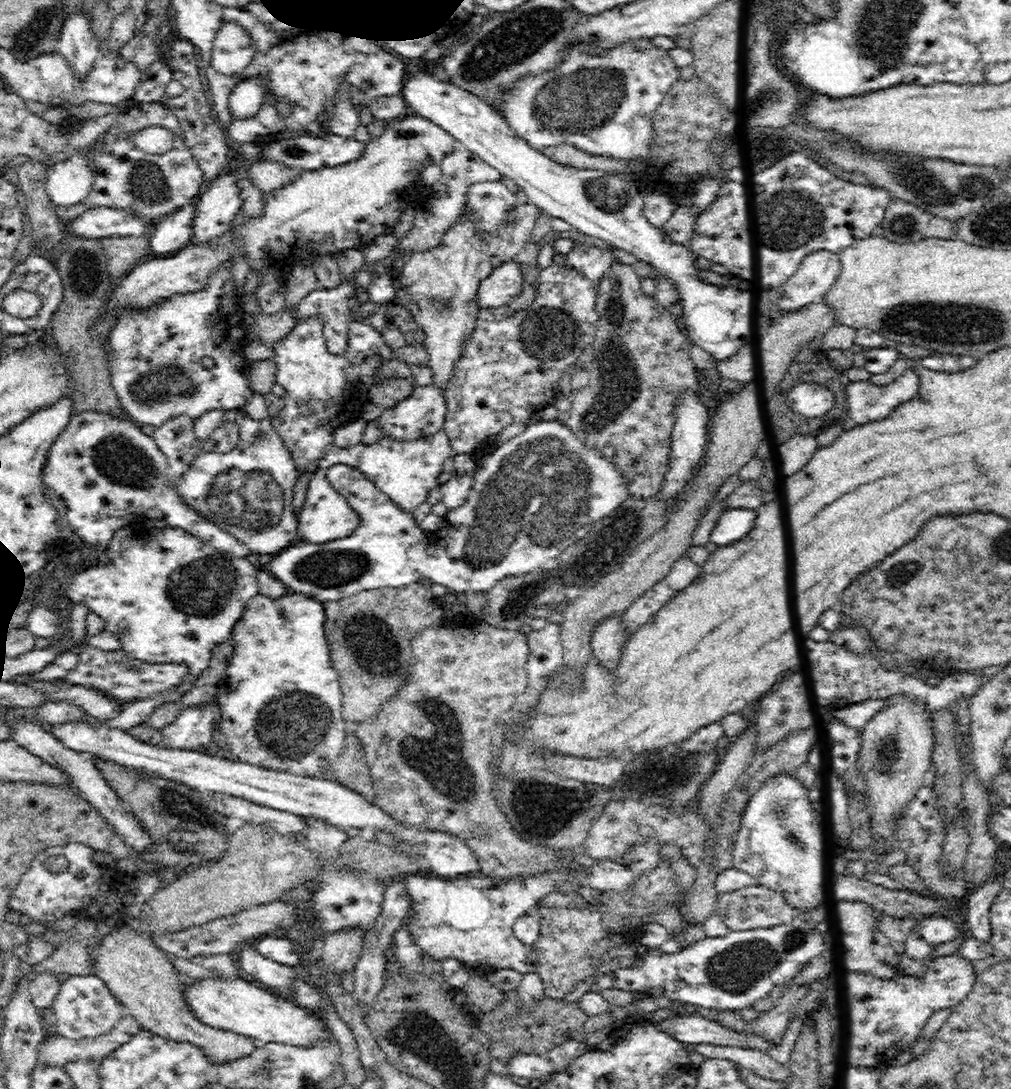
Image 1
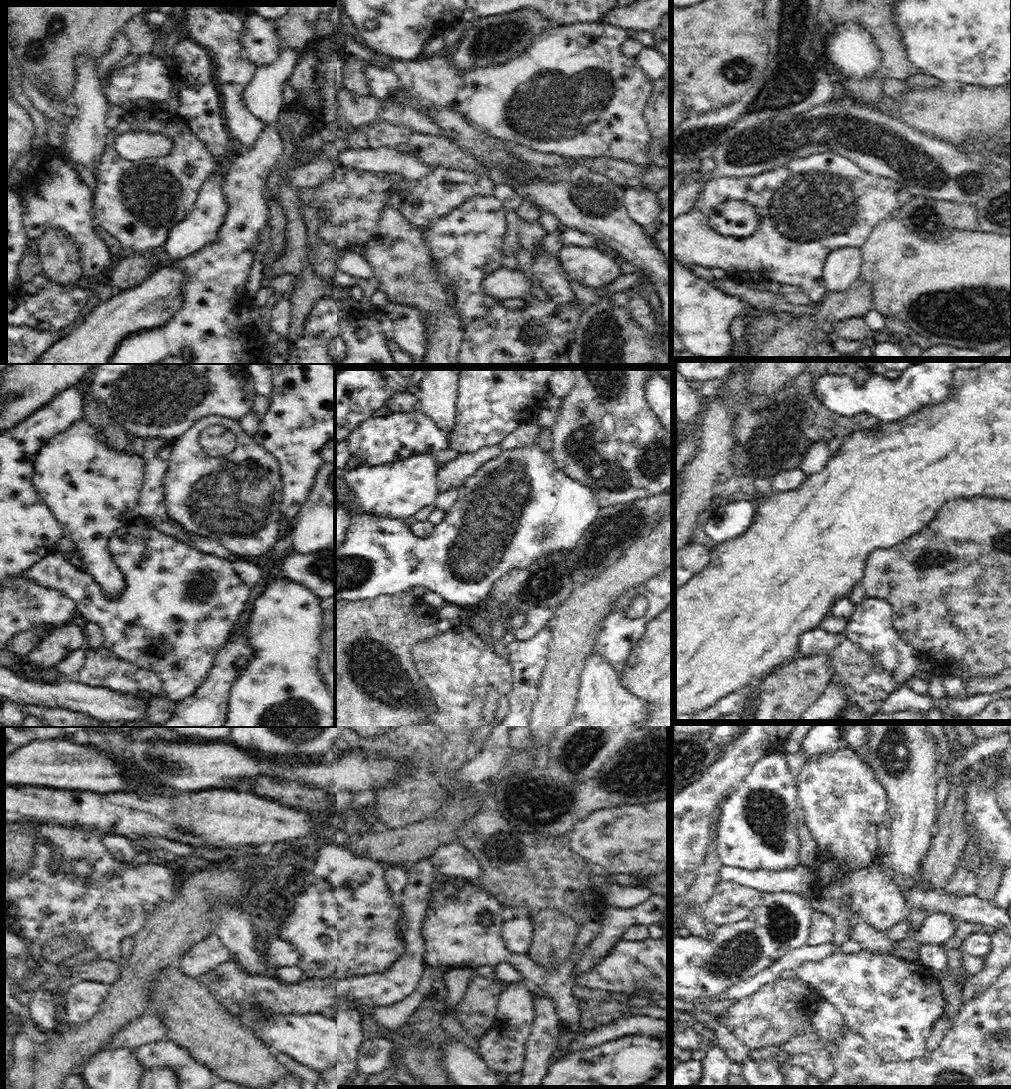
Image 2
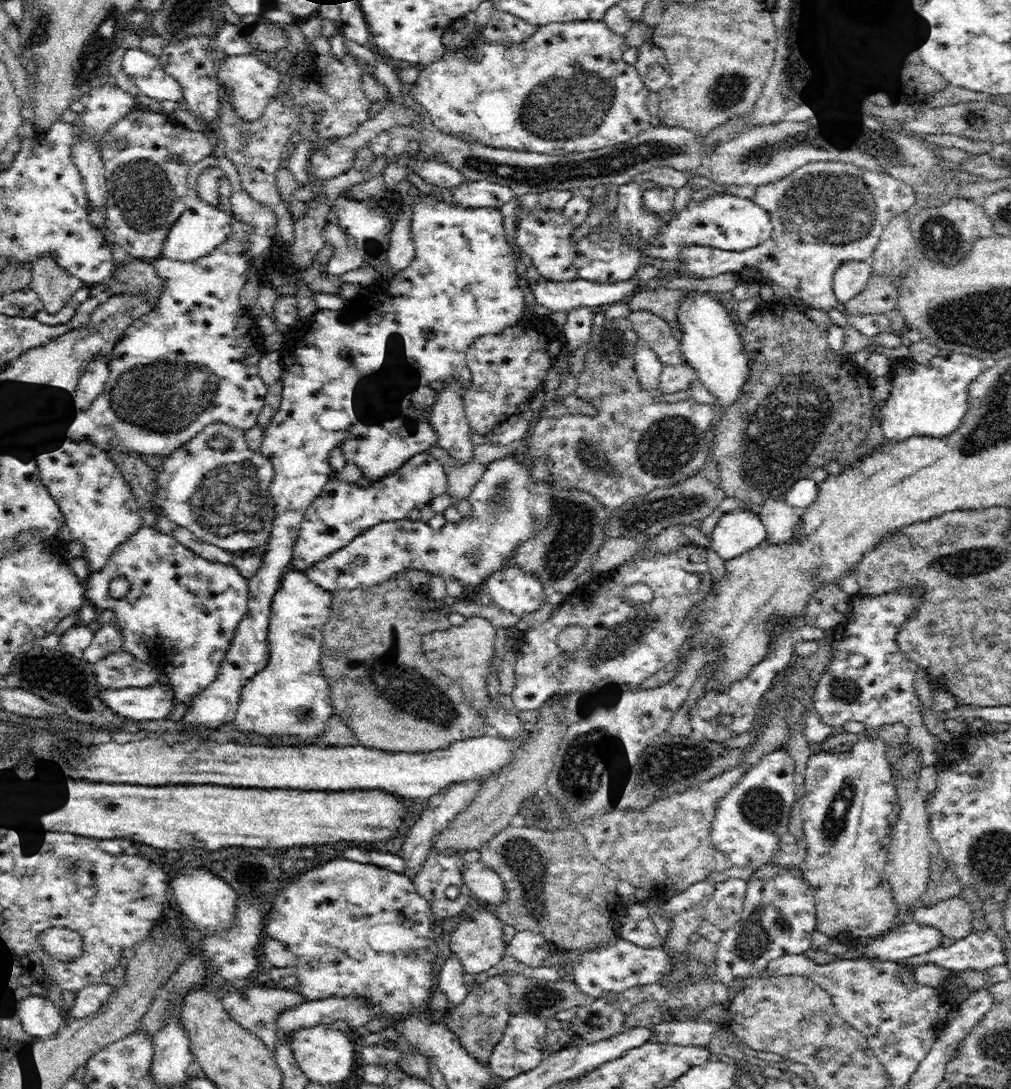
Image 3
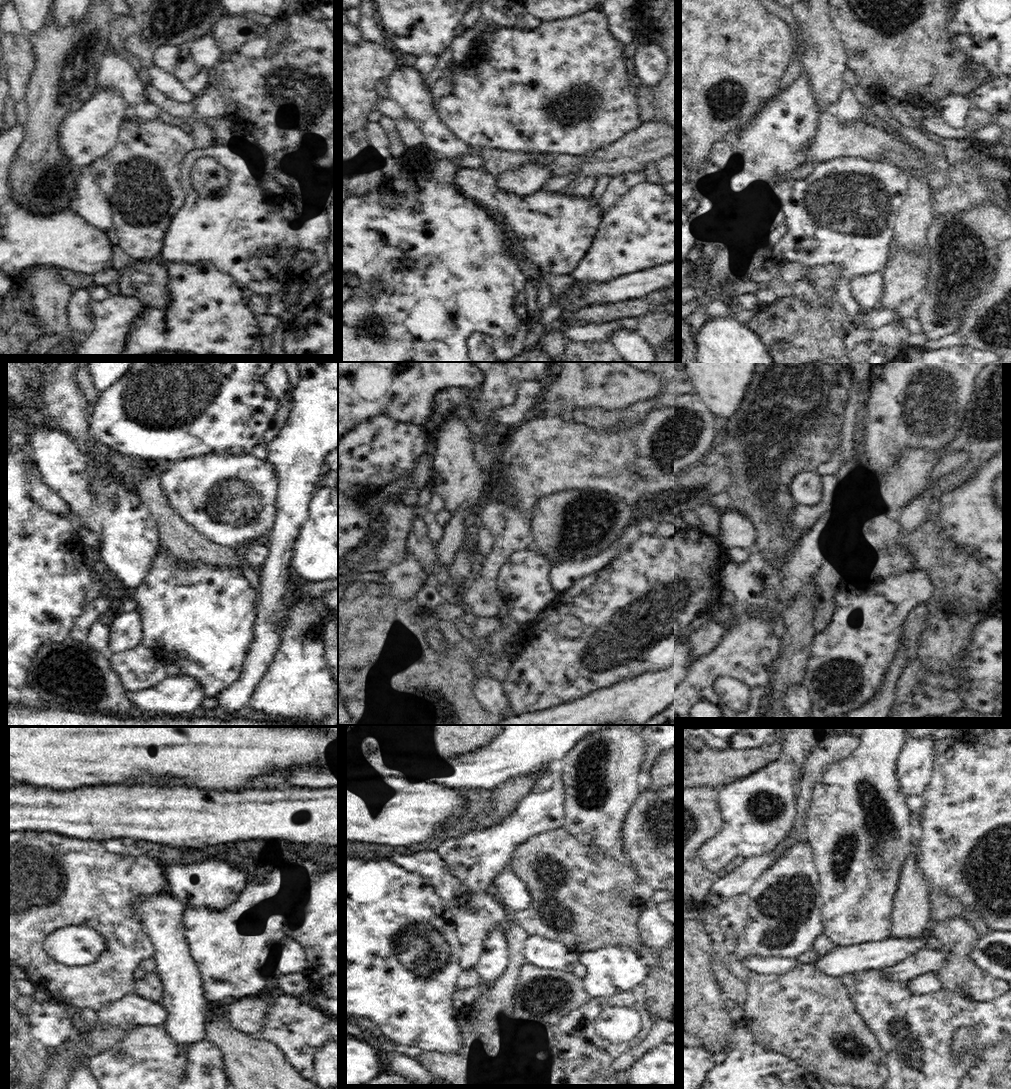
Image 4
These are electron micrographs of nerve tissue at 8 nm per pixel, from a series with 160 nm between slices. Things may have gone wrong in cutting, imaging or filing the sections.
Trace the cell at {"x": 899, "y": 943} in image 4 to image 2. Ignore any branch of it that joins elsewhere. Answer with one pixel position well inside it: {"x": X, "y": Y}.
{"x": 939, "y": 928}

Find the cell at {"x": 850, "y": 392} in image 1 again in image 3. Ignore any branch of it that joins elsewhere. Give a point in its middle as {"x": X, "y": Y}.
{"x": 926, "y": 401}

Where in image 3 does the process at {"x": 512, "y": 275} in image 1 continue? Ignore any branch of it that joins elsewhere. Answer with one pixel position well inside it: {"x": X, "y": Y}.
{"x": 552, "y": 295}

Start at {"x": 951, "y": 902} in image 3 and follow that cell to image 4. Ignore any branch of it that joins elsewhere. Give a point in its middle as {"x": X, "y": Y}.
{"x": 957, "y": 936}

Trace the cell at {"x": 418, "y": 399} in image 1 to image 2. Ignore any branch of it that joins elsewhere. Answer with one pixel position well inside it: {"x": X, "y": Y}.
{"x": 378, "y": 441}

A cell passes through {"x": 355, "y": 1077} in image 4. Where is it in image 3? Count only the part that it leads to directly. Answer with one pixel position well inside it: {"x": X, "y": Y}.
{"x": 326, "y": 1055}

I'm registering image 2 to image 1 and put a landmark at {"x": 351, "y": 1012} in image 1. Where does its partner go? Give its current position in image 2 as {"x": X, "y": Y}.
{"x": 339, "y": 1007}

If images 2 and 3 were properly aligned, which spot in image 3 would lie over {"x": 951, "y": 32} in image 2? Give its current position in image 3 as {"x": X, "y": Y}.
{"x": 953, "y": 40}

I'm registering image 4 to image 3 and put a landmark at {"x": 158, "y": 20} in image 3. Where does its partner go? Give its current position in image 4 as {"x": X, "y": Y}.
{"x": 153, "y": 10}

